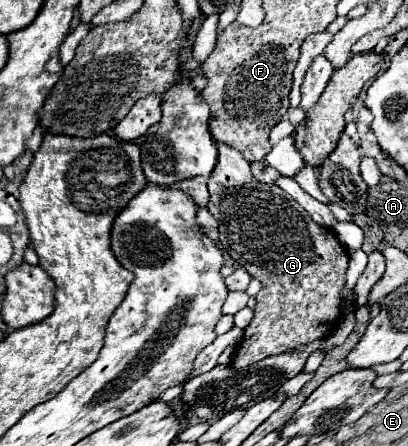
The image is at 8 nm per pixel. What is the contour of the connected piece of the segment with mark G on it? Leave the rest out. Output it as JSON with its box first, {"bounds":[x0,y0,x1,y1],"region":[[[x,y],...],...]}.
{"bounds":[207,144,349,370],"region":[[[217,144],[219,156],[217,164],[209,176],[209,204],[207,210],[219,222],[219,242],[223,250],[243,266],[253,278],[257,278],[263,288],[257,294],[255,316],[251,324],[243,332],[241,346],[233,358],[233,366],[243,370],[271,354],[281,354],[299,344],[309,344],[325,338],[333,332],[339,312],[341,312],[341,290],[345,286],[345,272],[349,266],[349,252],[337,240],[335,232],[323,228],[311,220],[311,216],[297,204],[287,192],[283,192],[275,184],[263,184],[251,176],[249,162],[243,154],[229,144]]]}

